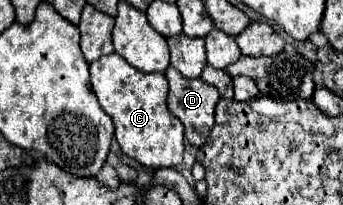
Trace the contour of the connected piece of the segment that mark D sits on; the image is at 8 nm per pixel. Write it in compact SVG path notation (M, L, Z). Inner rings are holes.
M168 66L168 70L164 72L170 84L170 92L168 92L168 108L170 112L180 118L180 122L184 124L184 136L192 146L202 146L214 126L214 108L220 100L220 94L214 86L206 84L200 78L184 78L176 68Z

